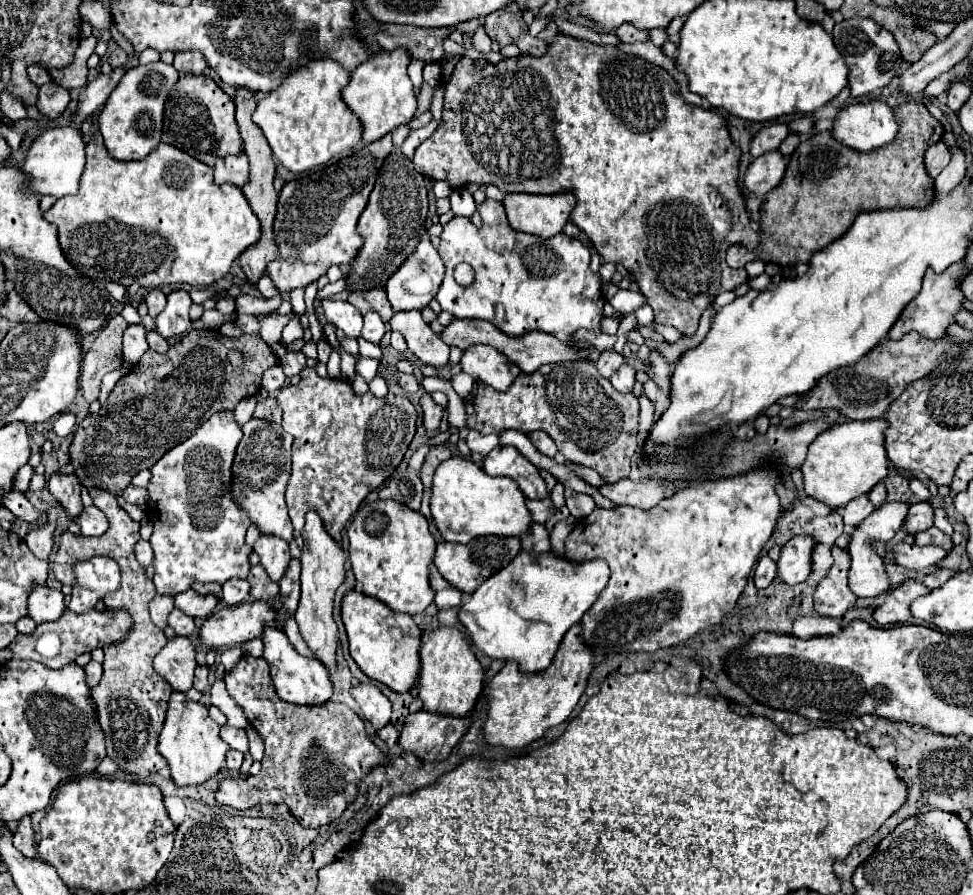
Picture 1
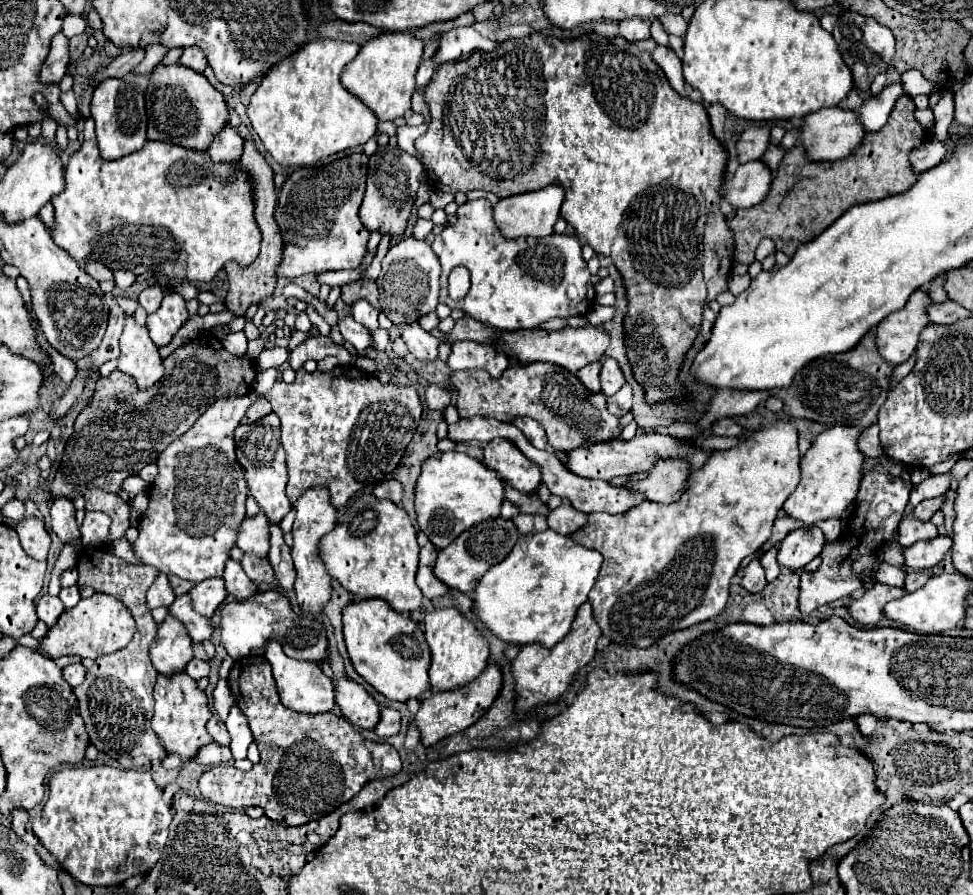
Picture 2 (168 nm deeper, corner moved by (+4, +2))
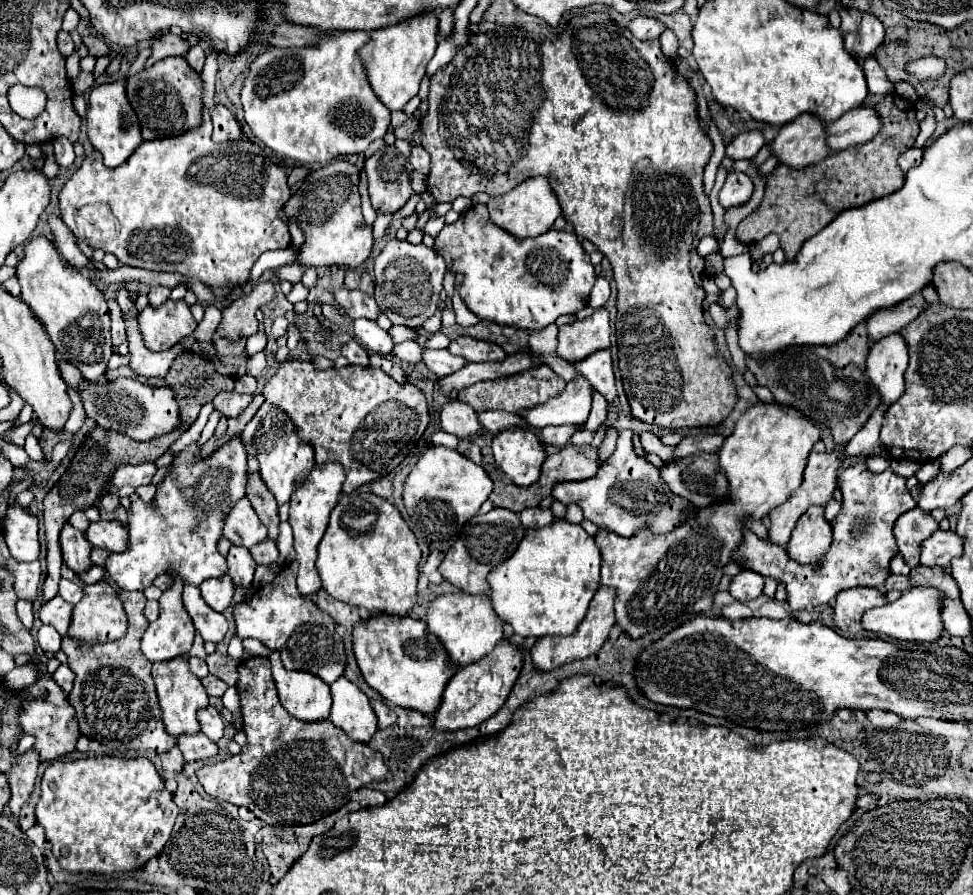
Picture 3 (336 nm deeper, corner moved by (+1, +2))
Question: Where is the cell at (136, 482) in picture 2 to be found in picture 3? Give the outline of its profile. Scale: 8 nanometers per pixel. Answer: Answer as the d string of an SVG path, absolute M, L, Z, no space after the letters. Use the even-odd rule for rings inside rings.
M144 463L144 465L120 465L114 473L112 473L112 485L114 487L124 487L124 485L132 485L132 487L140 487L140 485L148 485L156 473L156 465L154 463Z

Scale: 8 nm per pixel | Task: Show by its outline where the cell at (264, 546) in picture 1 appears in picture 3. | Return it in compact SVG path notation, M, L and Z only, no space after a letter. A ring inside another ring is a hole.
M244 497L232 511L226 515L224 521L224 537L228 537L232 543L242 547L252 547L266 539L266 527L260 523L258 515L254 513L250 501Z

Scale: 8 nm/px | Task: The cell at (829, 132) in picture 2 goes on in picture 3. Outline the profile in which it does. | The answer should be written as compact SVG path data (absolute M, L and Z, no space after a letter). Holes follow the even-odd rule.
M808 113L796 117L770 141L770 153L792 169L804 169L822 161L830 153L826 147L824 123Z

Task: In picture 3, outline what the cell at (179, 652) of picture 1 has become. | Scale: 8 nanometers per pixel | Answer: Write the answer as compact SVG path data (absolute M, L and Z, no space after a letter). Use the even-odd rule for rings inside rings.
M172 575L174 577L174 583L170 589L166 589L162 593L162 597L158 599L160 603L160 617L148 625L148 629L144 631L144 637L142 637L142 653L152 661L168 661L168 659L174 659L174 657L186 657L190 647L192 647L192 639L194 639L194 623L188 615L188 611L184 609L184 603L182 603L182 587L184 587L184 581L180 579L180 575Z

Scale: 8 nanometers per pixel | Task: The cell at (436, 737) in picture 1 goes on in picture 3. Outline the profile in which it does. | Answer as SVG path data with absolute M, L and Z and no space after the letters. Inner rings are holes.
M502 639L492 649L492 655L486 655L484 659L468 667L460 667L444 691L442 705L434 713L436 715L434 727L438 731L456 731L456 729L480 725L482 721L492 717L504 705L508 693L512 691L520 675L520 669L522 669L522 651L516 645L512 645L508 639Z

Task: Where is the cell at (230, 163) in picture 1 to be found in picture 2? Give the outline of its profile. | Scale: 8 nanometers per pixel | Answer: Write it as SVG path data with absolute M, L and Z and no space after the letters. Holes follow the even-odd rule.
M227 125L209 147L213 163L233 163L233 161L237 163L241 159L241 153L243 153L243 139L231 125Z

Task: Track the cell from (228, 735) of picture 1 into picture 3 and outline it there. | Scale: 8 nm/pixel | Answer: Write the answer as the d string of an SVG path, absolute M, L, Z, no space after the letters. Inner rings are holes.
M206 707L206 709L200 709L200 713L196 713L198 717L198 723L200 723L200 731L212 739L214 743L218 743L218 739L224 735L224 721L222 721L222 715L214 709L214 707Z

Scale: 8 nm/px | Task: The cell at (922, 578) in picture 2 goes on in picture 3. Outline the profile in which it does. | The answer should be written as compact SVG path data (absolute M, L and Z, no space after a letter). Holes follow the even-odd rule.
M890 575L884 583L884 591L892 591L892 589L906 591L908 589L908 577L906 575Z

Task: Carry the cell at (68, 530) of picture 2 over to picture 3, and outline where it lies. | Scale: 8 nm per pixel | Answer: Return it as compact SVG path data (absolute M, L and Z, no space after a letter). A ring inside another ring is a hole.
M70 523L62 529L60 535L62 543L62 555L64 563L80 577L80 573L88 571L92 561L90 561L90 543L84 537L84 531L74 529Z

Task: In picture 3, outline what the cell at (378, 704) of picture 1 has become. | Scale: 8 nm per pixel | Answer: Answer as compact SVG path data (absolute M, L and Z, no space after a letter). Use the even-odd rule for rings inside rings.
M346 677L330 685L332 693L332 711L330 721L344 729L352 741L368 743L376 733L376 715L370 707L368 697Z

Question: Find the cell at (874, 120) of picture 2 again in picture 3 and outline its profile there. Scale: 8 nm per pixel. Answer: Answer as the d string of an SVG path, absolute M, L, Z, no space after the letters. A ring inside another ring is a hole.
M858 107L834 123L826 123L826 145L830 151L842 151L850 145L868 143L880 131L880 117L874 107Z

